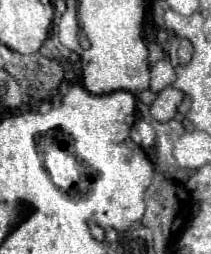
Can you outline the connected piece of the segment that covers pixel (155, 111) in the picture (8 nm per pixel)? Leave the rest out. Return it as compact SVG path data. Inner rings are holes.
M164 88L162 92L158 92L156 100L150 106L150 116L158 122L168 122L172 120L172 116L176 114L176 108L182 100L182 92L174 90L174 88Z

